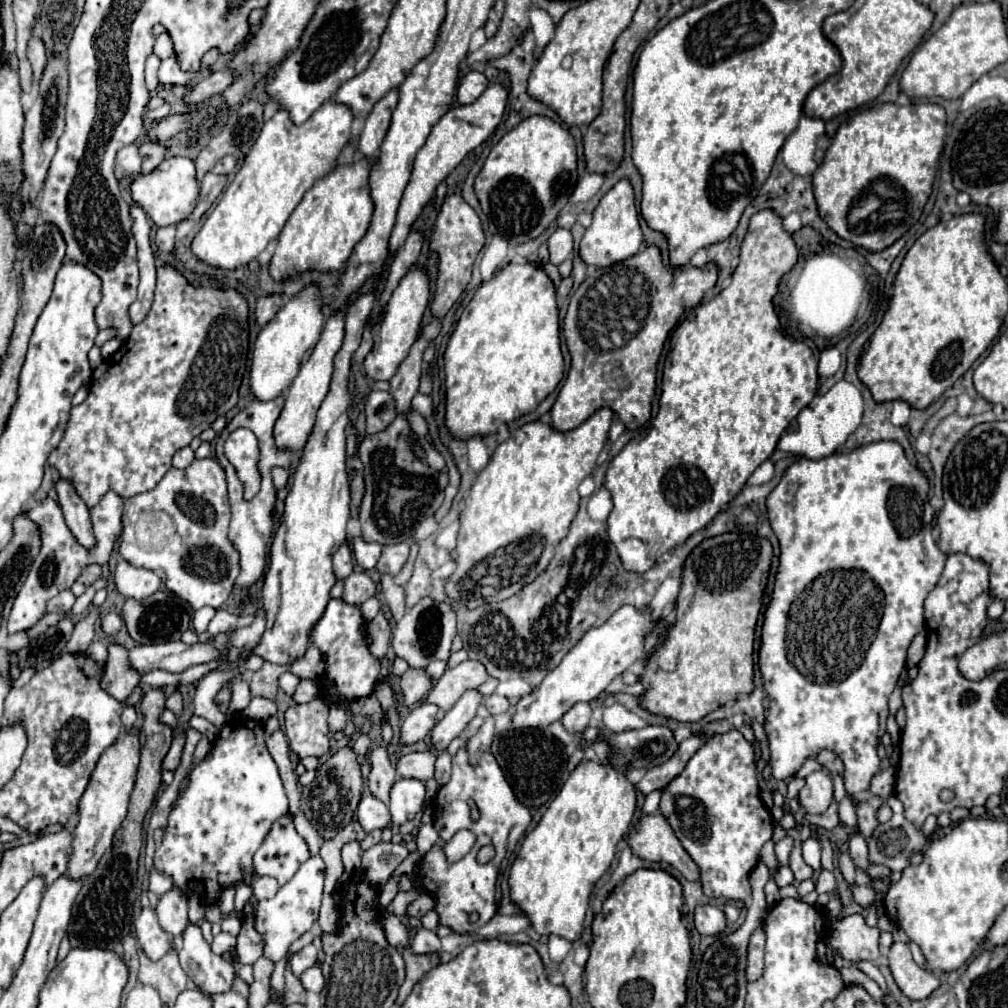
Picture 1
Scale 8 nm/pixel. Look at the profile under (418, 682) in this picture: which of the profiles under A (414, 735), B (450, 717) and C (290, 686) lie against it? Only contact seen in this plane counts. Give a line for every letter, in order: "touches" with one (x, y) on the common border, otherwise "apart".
A: touches (412, 707)
B: apart
C: apart

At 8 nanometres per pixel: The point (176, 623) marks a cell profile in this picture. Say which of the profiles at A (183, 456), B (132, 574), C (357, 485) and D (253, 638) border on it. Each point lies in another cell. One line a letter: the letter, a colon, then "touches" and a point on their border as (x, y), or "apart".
A: apart
B: touches (146, 597)
C: apart
D: apart

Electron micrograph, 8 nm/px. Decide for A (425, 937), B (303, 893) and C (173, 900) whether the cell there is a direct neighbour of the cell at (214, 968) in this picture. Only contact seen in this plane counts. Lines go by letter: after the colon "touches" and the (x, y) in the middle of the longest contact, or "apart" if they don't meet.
A: apart
B: apart
C: touches (184, 931)

